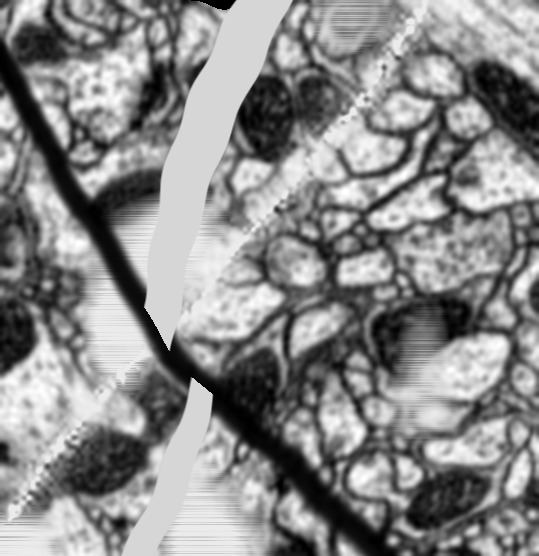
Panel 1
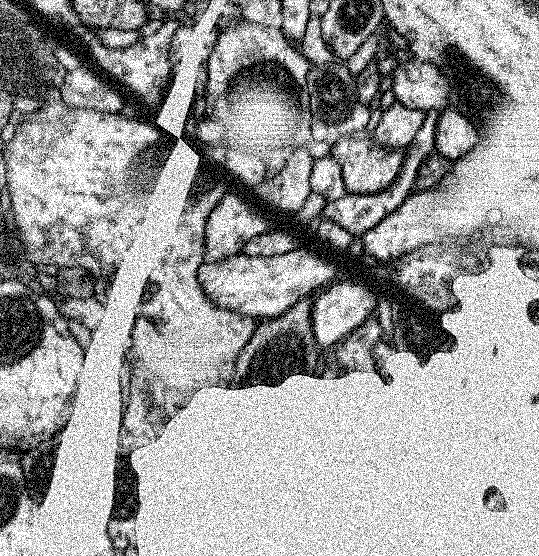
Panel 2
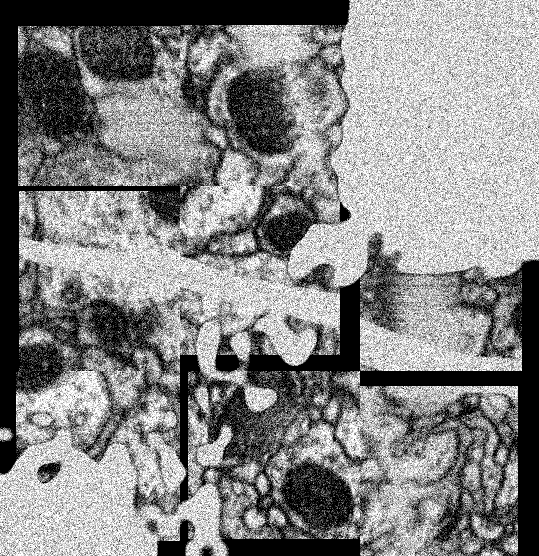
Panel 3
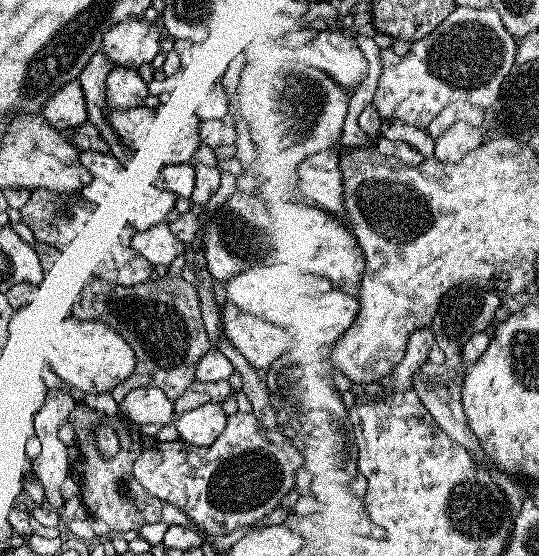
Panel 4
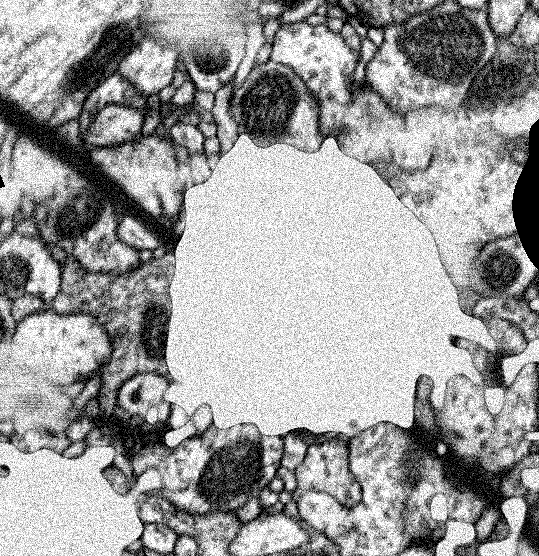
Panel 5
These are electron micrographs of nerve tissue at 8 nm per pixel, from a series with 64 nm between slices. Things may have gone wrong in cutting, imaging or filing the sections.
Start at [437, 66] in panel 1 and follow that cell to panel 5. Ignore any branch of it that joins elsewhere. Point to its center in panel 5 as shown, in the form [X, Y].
[150, 66]

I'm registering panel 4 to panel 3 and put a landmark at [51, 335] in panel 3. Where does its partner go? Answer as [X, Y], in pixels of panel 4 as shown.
[516, 316]

